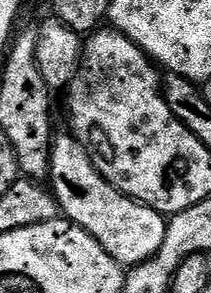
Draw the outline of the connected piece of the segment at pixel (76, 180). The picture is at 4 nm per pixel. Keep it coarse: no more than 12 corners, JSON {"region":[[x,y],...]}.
{"region":[[74,134],[51,142],[60,213],[119,264],[155,256],[168,217],[114,188]]}

